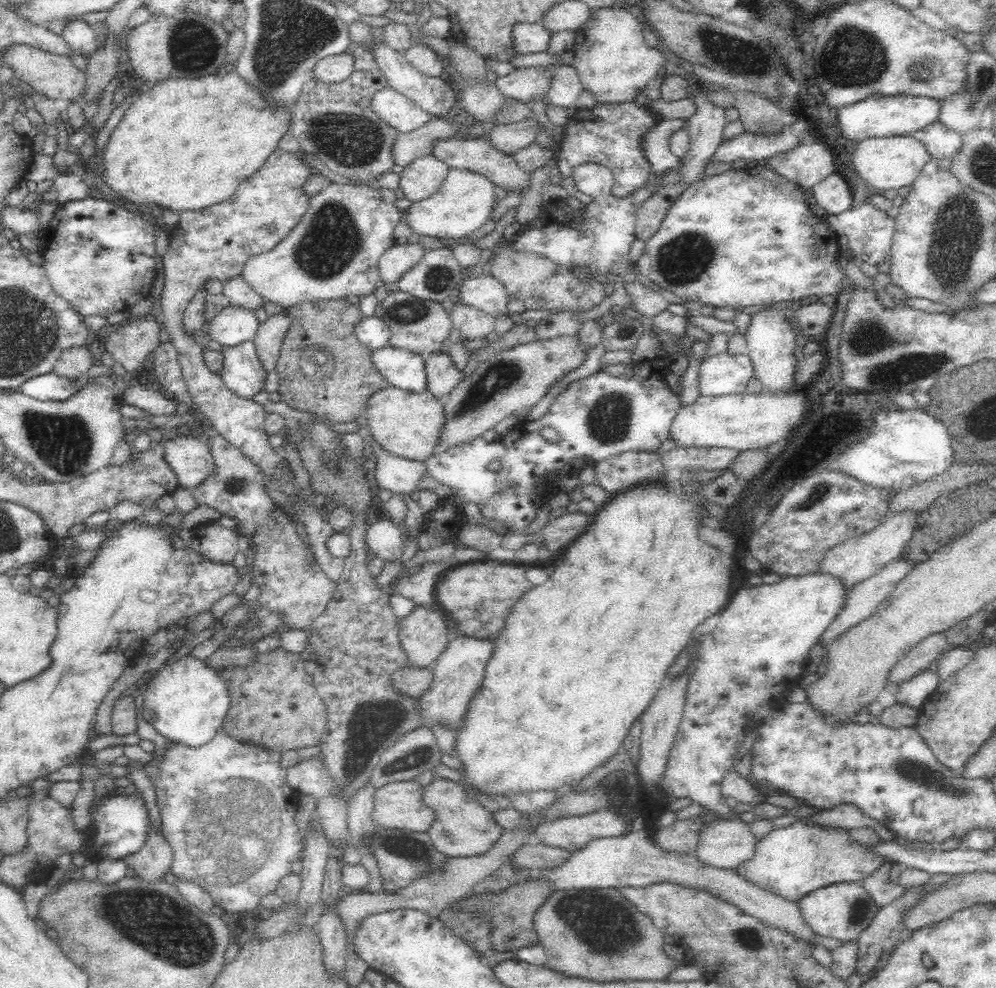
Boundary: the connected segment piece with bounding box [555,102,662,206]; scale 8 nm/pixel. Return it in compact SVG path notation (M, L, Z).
M630 103L601 104L594 108L584 108L570 117L564 126L562 141L559 144L557 157L557 168L561 172L560 186L568 191L570 197L577 199L584 206L591 204L593 199L587 194L580 192L575 185L573 172L577 166L586 163L604 165L612 171L613 196L626 198L635 190L638 190L652 174L652 169L642 151L642 138L648 134L658 121L648 106L644 108Z

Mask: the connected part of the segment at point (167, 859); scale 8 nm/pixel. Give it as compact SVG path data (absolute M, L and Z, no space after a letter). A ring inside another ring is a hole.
M150 825L142 848L123 859L128 867L135 870L136 877L146 881L159 881L171 870L173 850L166 842L163 833Z

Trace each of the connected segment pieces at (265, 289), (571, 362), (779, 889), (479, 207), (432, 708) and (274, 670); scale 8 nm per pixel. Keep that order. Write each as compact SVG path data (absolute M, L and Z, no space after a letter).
M330 183L326 185L326 188L322 188L318 194L310 197L310 206L308 206L306 214L298 221L298 224L294 225L294 228L288 233L288 236L285 236L272 250L250 256L250 258L246 260L241 275L244 277L244 281L252 287L252 290L262 297L263 302L280 304L280 306L286 309L294 306L294 304L298 304L298 302L310 302L310 300L336 300L346 298L347 296L359 296L360 298L362 296L368 296L368 294L372 294L374 290L376 290L376 282L379 280L379 258L383 252L386 252L386 250L394 244L392 234L401 218L402 214L400 210L396 208L394 203L388 204L388 202L385 202L378 189L374 189L368 185Z
M579 332L540 340L537 345L516 346L492 354L470 376L462 377L443 404L446 420L439 440L444 447L466 444L480 438L507 416L518 415L534 406L565 374L576 369L587 355L588 347L579 342Z
M799 820L787 828L772 829L769 833L756 842L754 856L738 865L734 871L748 882L789 901L796 902L809 892L831 884L863 881L875 870L878 870L882 862L885 861L873 848L864 847L864 845L851 840L848 836L848 829L834 829L816 824L807 826L802 820Z
M449 168L447 177L438 187L438 190L429 198L417 201L406 210L406 222L409 224L412 232L420 236L426 236L437 241L438 239L460 239L474 232L480 226L484 226L486 221L490 220L493 206L495 204L496 195L493 188L495 184L485 176L477 172L462 170L461 168Z
M464 635L450 636L448 646L432 665L433 682L430 689L420 698L418 713L420 726L424 723L438 723L456 730L467 711L470 699L482 688L485 678L485 668L492 656L495 643L488 639L478 639Z
M280 647L267 653L258 653L245 667L226 665L217 667L218 675L226 681L230 706L221 724L223 731L236 742L257 744L268 750L286 751L316 746L325 731L327 710L313 684L313 678L304 671L305 660L299 653L288 652Z

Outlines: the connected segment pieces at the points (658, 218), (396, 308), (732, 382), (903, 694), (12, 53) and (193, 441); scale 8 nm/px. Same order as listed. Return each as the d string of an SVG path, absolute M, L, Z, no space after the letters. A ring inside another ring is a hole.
M670 184L646 200L635 217L635 238L646 242L660 228L672 204L684 190L684 184Z
M399 289L378 303L377 312L387 326L390 326L389 346L414 352L420 356L430 356L432 353L440 352L444 340L450 336L454 328L450 315L441 303L416 298Z
M722 352L701 361L698 386L702 396L741 394L755 376L748 354L730 355Z
M932 667L919 672L908 682L899 685L900 691L896 694L896 702L912 708L920 708L938 689L941 682L941 678Z
M13 44L3 52L1 58L14 71L14 78L28 83L33 92L59 102L62 106L76 102L84 96L86 72L78 70L70 57L38 50L26 44Z
M182 435L163 441L162 445L180 487L195 489L215 469L213 456L202 438Z

